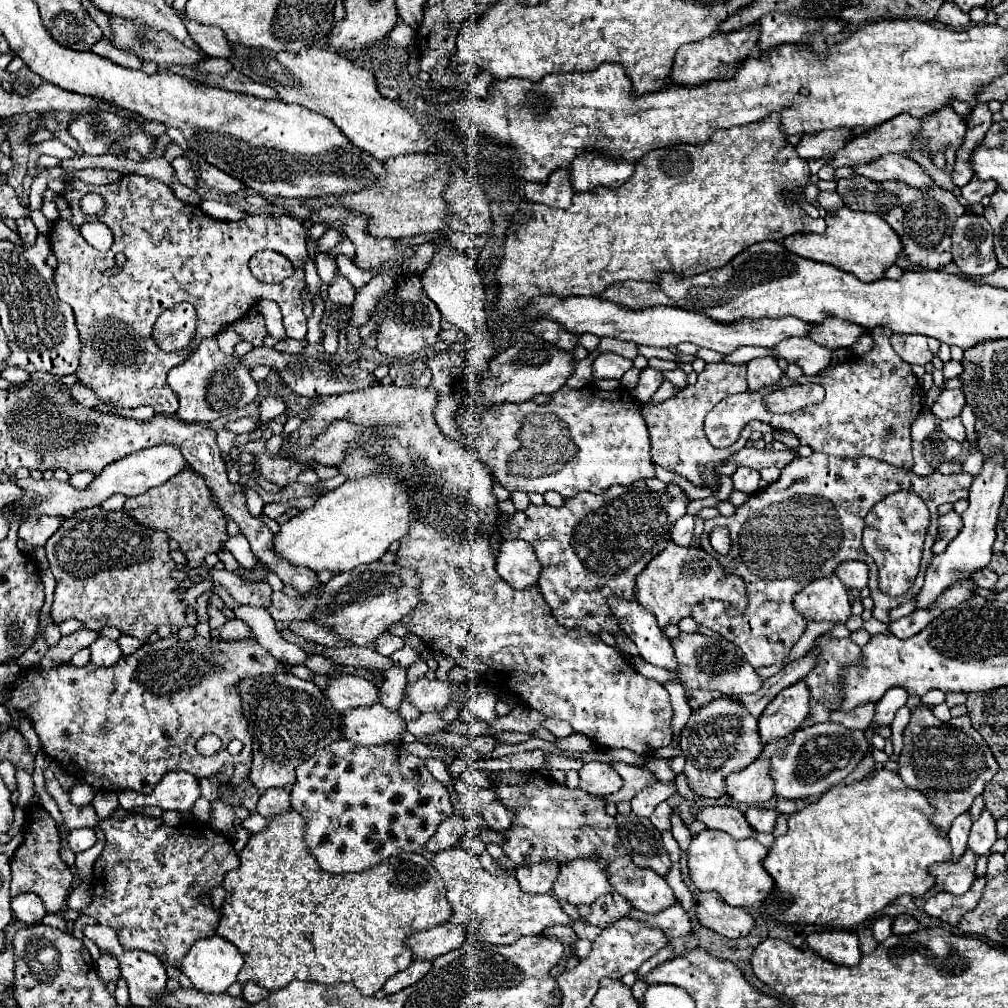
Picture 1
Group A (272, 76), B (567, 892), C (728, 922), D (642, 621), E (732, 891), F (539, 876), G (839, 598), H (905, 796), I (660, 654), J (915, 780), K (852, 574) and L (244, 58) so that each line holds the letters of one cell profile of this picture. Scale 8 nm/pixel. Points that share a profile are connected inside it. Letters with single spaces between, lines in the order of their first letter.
A L
B
C
D I
E
F
G
H
J
K

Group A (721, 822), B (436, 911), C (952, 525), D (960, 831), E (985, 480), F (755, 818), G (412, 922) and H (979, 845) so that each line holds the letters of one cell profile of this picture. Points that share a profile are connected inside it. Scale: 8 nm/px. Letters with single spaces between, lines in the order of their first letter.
A
B G
C
D
E
F
H

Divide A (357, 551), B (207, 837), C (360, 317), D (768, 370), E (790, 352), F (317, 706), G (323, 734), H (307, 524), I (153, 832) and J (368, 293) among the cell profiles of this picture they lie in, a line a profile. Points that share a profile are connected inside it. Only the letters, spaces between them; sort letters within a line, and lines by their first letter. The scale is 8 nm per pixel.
A H
B I
C J
D
E
F G

